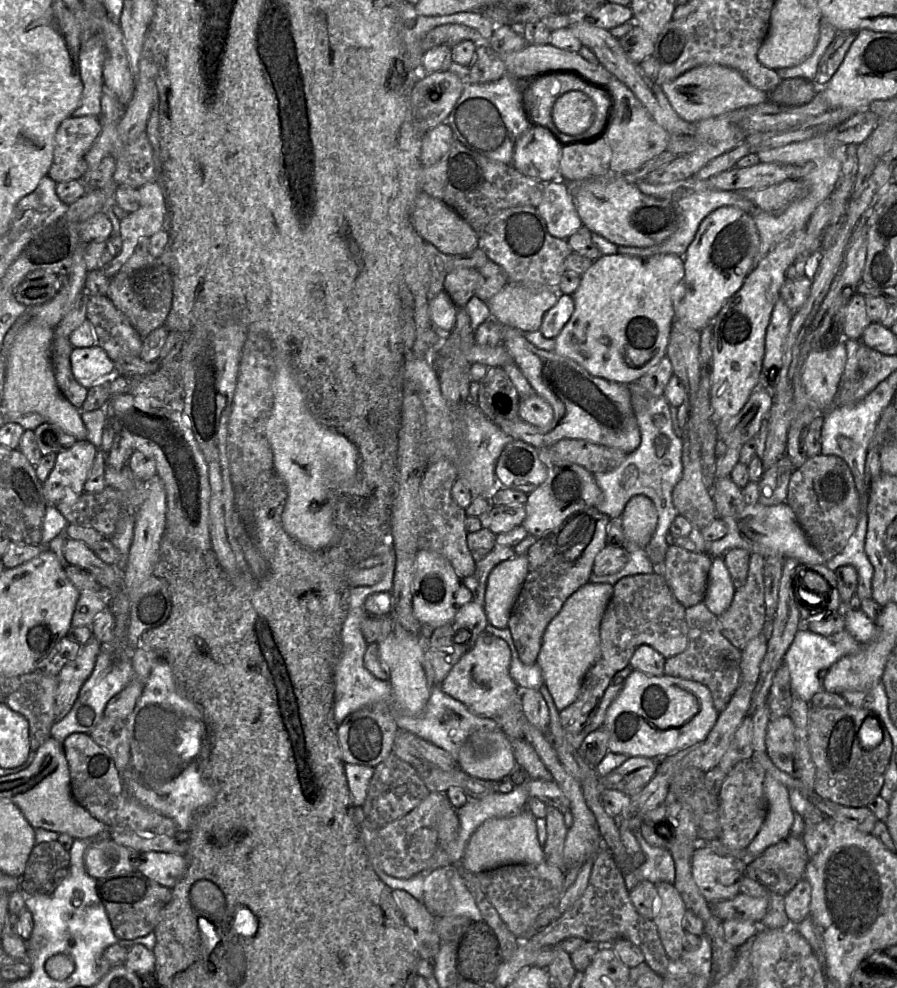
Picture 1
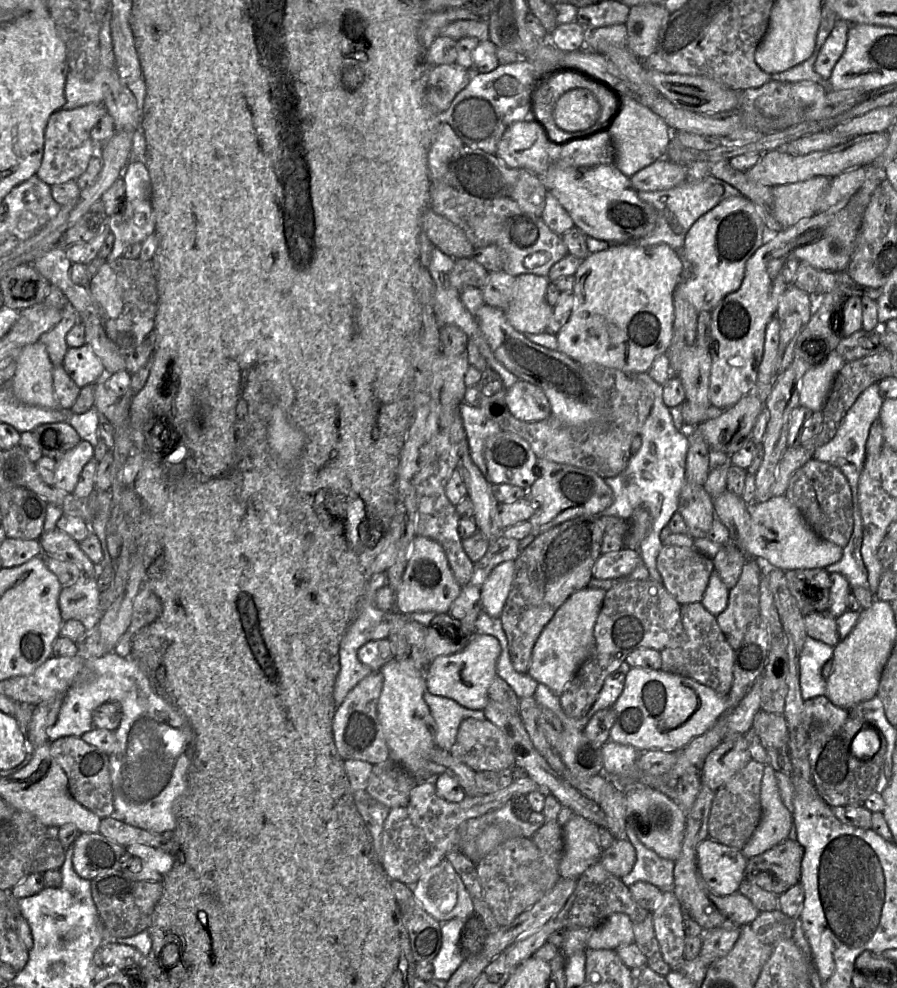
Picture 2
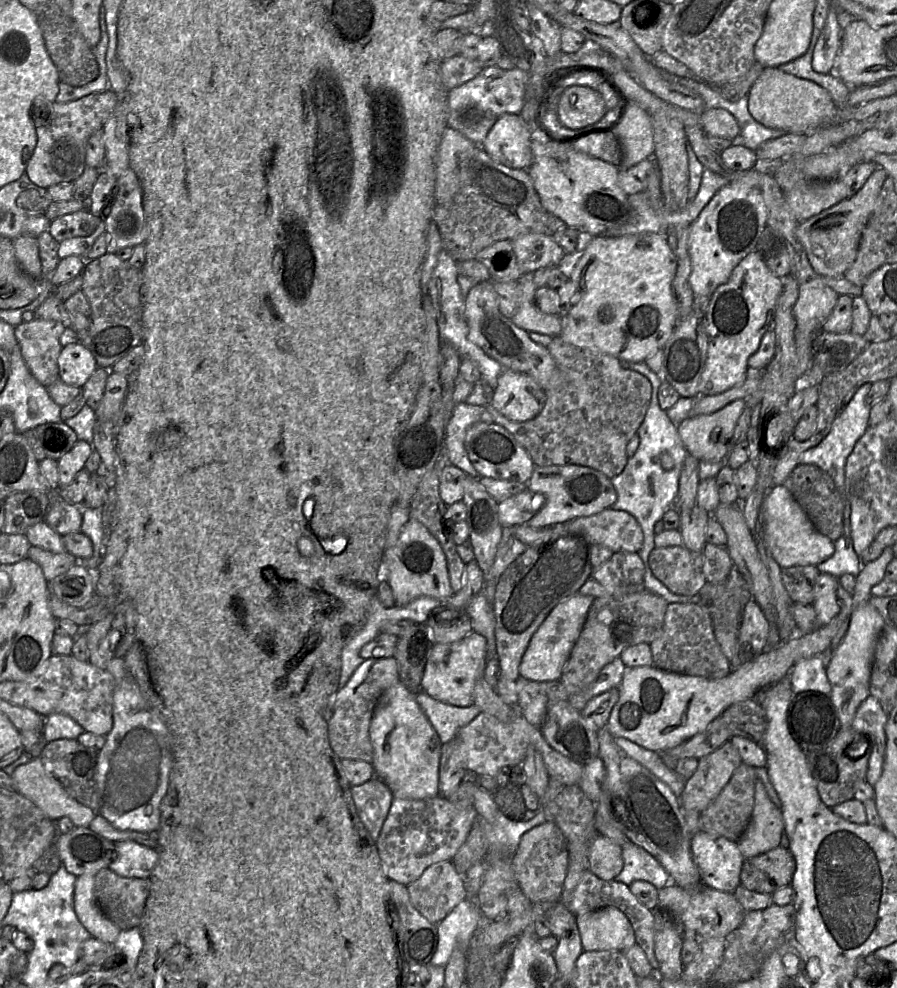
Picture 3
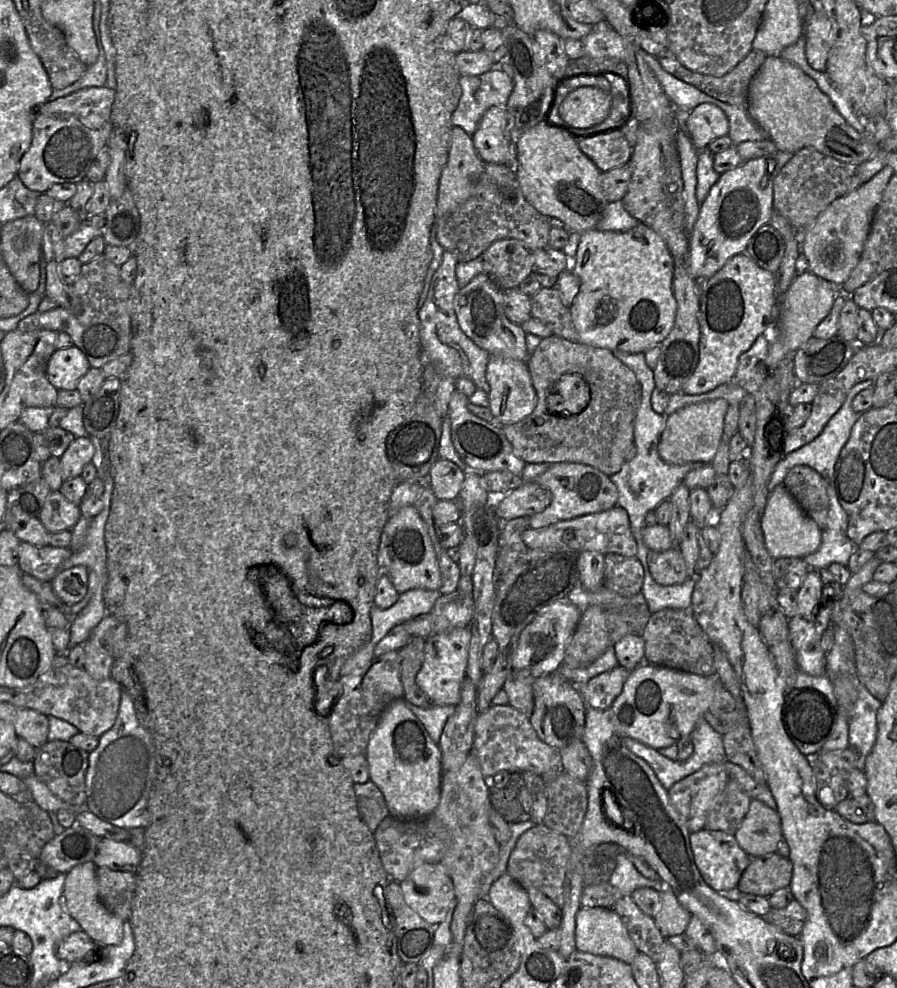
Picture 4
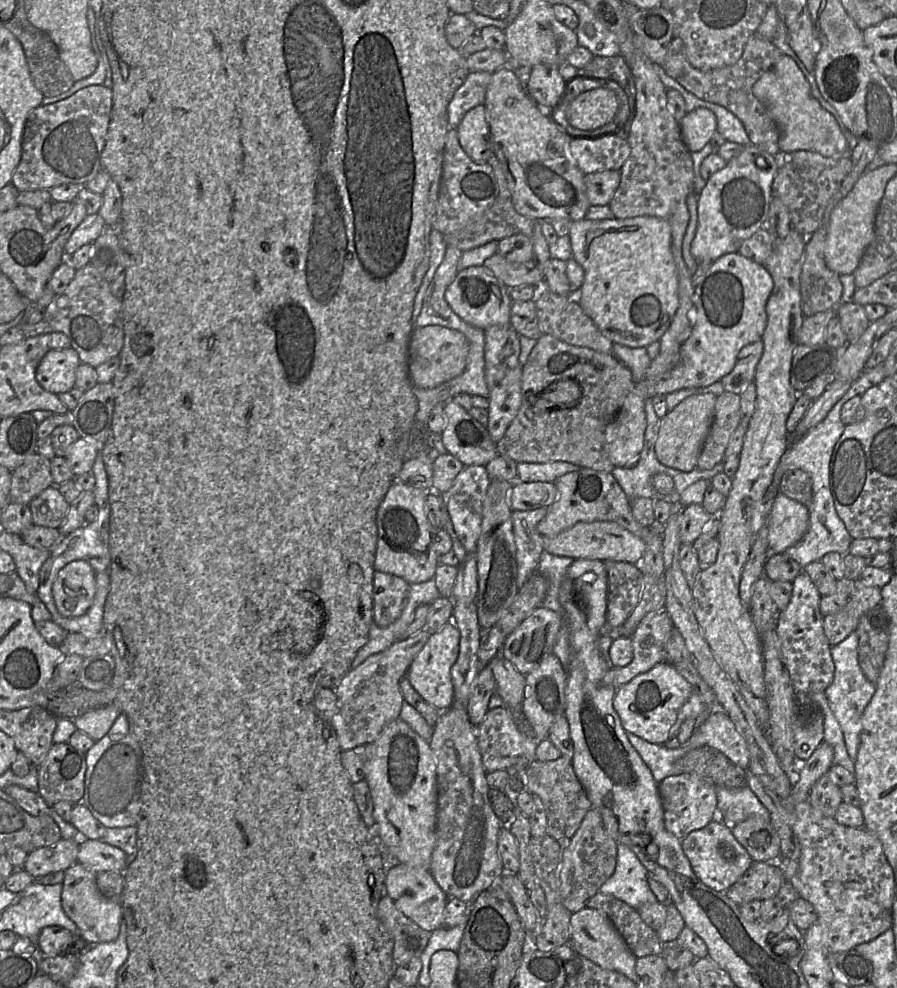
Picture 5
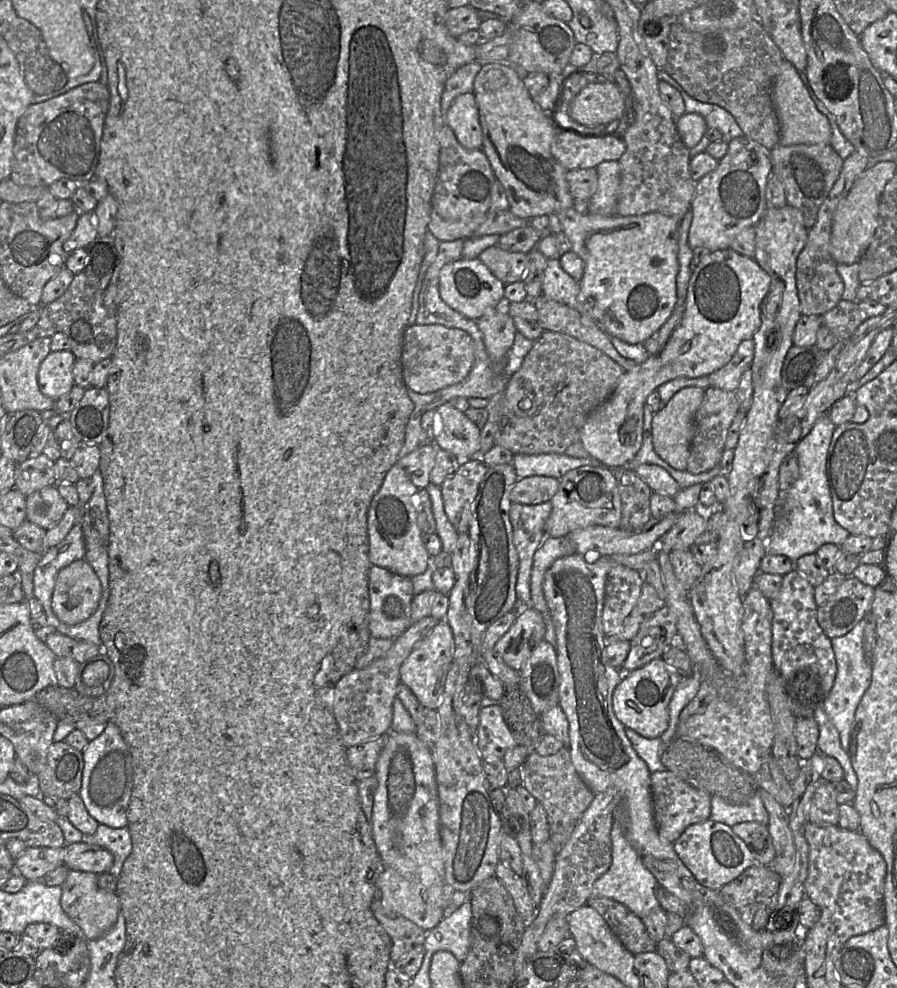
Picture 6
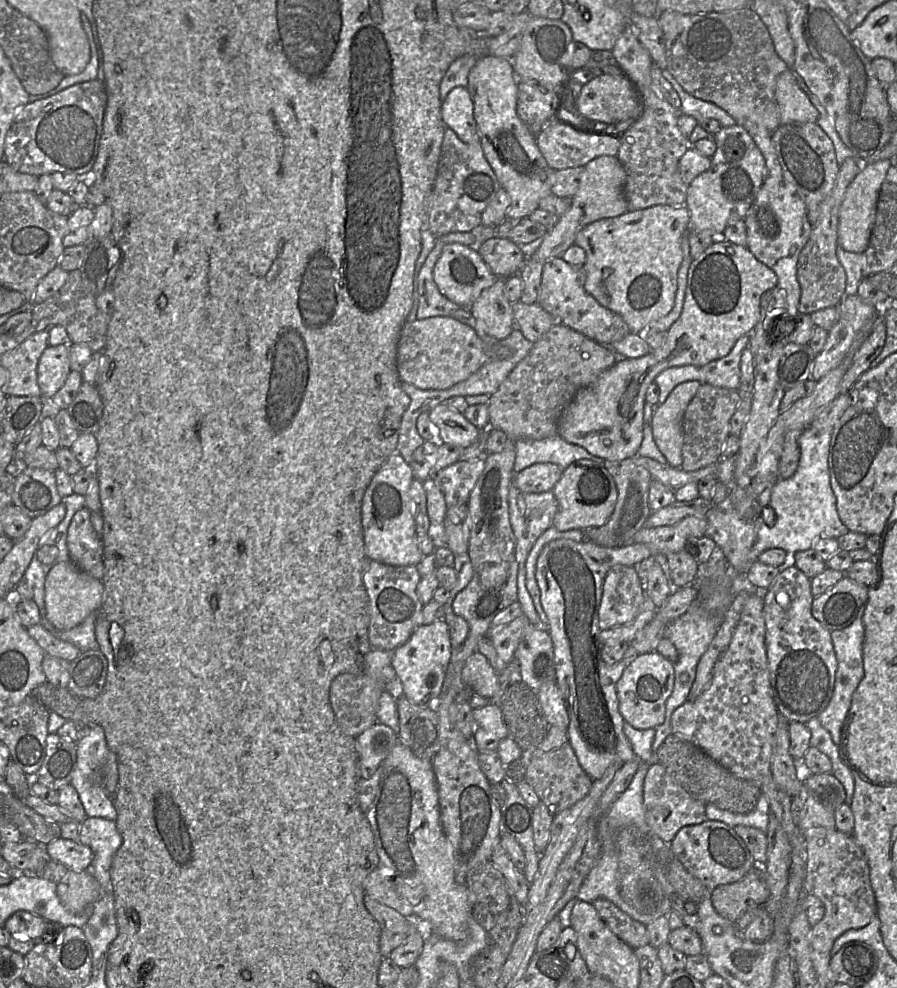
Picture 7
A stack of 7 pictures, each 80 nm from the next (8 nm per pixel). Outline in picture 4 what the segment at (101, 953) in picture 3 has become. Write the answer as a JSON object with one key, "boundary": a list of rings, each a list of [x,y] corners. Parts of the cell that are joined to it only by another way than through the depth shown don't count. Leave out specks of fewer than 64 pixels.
{"boundary":[[[78,931],[64,938],[57,946],[57,956],[68,963],[92,960],[99,957],[101,948],[89,935]]]}

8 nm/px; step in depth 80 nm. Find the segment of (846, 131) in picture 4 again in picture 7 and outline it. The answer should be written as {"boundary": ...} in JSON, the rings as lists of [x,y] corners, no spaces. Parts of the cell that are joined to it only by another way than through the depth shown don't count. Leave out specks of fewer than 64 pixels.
{"boundary":[[[791,68],[779,76],[775,95],[780,108],[781,124],[817,123],[818,110],[799,87]]]}

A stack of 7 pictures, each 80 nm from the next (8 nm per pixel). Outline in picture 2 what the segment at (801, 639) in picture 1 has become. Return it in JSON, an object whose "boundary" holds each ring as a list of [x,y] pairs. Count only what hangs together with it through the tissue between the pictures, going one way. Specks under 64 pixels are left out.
{"boundary":[[[806,636],[798,656],[799,684],[804,701],[819,695],[826,695],[826,678],[822,675],[822,669],[832,659],[833,651],[834,646]]]}

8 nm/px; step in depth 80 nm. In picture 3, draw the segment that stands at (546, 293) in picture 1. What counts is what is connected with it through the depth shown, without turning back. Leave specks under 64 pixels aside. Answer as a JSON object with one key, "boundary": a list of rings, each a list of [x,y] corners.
{"boundary":[[[523,274],[517,282],[521,289],[521,304],[510,319],[517,327],[528,333],[536,332],[542,335],[558,336],[563,327],[563,318],[555,314],[546,314],[535,304],[537,287],[531,274]]]}

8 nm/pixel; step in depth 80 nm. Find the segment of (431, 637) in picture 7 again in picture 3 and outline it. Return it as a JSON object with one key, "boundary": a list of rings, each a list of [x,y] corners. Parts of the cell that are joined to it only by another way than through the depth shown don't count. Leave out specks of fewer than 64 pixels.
{"boundary":[[[474,630],[458,642],[434,644],[421,682],[423,691],[432,698],[453,706],[472,706],[474,687],[477,680],[484,676],[486,664],[487,640]]]}

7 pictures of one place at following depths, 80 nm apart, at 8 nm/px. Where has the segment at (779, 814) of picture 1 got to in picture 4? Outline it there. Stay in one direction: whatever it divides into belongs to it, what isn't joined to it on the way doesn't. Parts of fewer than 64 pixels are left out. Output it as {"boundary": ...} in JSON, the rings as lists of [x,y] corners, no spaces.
{"boundary":[[[752,799],[748,813],[735,832],[735,838],[751,858],[778,852],[779,843],[784,838],[778,812]]]}

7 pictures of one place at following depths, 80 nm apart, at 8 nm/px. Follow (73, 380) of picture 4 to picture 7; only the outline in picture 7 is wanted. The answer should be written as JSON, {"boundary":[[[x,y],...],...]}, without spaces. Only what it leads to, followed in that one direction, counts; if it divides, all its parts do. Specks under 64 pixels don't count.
{"boundary":[[[69,345],[48,346],[37,365],[37,382],[42,399],[51,399],[71,371]]]}

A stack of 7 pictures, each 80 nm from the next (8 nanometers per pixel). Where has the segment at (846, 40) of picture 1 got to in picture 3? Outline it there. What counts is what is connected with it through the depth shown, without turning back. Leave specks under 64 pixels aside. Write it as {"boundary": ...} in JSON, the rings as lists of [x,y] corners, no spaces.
{"boundary":[[[830,7],[828,18],[812,56],[812,68],[821,74],[834,74],[833,68],[842,46],[843,28],[838,22],[837,8]]]}

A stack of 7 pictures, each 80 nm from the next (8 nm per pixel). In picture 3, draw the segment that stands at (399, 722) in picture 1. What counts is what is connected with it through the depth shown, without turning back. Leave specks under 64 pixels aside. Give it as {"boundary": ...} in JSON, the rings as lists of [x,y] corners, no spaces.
{"boundary":[[[425,691],[419,693],[416,699],[442,744],[451,741],[457,736],[459,729],[482,712],[475,703],[469,707],[457,707],[432,698]]]}

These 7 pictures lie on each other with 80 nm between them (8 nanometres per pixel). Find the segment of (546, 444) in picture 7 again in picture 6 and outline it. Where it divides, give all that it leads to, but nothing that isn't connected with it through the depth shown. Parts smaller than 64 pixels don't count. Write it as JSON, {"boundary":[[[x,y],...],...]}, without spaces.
{"boundary":[[[557,453],[513,456],[513,465],[518,479],[535,475],[560,479],[569,470],[587,464],[600,465],[596,459],[591,457],[576,458]]]}

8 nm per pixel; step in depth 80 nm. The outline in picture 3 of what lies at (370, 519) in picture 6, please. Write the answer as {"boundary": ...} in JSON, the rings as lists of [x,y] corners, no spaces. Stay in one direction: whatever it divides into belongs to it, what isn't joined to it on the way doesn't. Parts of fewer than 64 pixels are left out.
{"boundary":[[[410,518],[397,543],[385,549],[381,568],[393,589],[396,605],[404,606],[424,596],[446,601],[454,594],[441,545],[430,531],[415,519]]]}

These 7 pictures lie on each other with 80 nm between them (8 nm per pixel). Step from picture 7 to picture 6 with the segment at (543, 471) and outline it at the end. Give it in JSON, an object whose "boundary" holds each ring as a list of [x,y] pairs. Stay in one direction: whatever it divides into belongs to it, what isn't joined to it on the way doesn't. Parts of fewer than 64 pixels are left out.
{"boundary":[[[529,476],[519,478],[511,493],[511,503],[536,505],[551,501],[559,486],[559,479],[550,476]]]}

